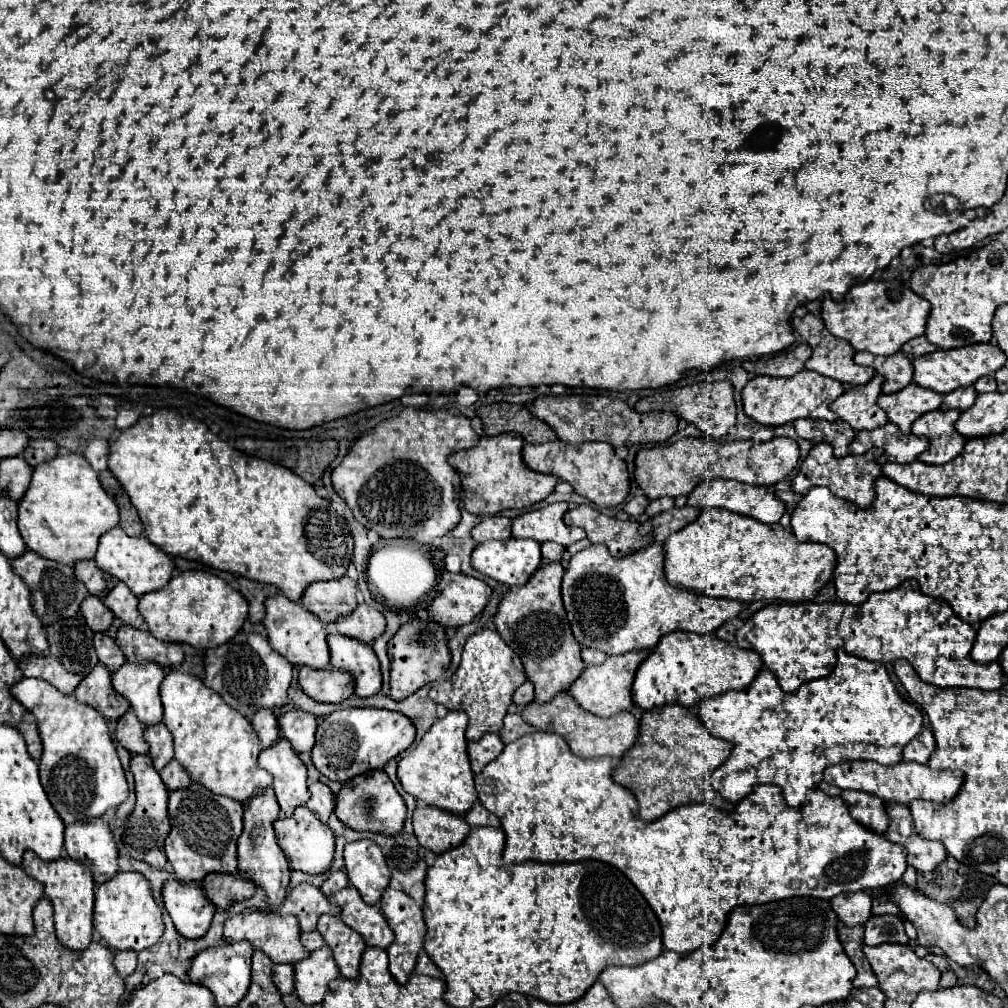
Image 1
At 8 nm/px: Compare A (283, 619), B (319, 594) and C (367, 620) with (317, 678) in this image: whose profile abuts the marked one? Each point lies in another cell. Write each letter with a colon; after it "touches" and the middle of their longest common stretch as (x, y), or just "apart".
A: touches (314, 667)
B: apart
C: apart

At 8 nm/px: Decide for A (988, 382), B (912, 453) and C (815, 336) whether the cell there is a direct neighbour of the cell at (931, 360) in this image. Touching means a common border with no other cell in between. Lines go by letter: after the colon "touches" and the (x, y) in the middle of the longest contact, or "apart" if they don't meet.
A: touches (981, 376)
B: apart
C: apart

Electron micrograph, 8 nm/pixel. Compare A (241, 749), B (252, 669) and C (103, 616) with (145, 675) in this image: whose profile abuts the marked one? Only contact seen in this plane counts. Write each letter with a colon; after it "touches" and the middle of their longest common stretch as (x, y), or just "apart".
A: touches (160, 695)
B: apart
C: apart

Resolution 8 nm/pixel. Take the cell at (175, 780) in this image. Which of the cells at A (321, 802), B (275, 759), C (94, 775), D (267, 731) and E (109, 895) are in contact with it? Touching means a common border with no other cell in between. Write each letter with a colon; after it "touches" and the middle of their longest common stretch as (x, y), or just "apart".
A: apart
B: apart
C: apart
D: apart
E: apart

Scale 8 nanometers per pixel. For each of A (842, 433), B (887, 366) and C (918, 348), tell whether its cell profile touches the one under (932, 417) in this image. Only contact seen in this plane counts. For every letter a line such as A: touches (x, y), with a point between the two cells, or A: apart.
A: apart
B: apart
C: apart

